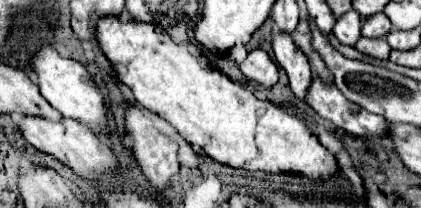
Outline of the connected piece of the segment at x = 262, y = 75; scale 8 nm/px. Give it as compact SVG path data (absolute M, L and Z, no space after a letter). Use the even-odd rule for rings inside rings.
M264 50L250 52L248 58L240 64L240 70L248 80L254 80L266 88L272 88L278 82L278 66Z

